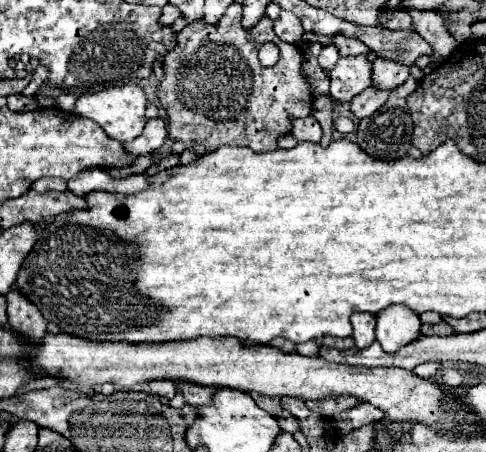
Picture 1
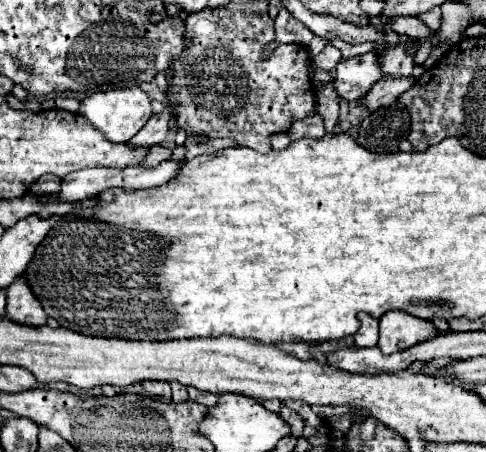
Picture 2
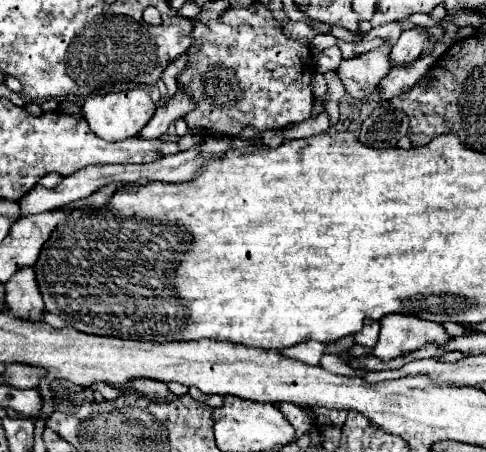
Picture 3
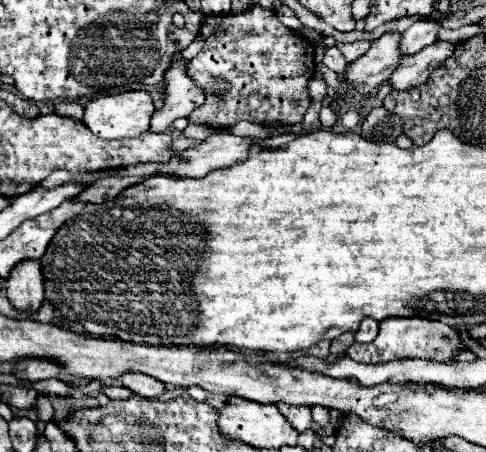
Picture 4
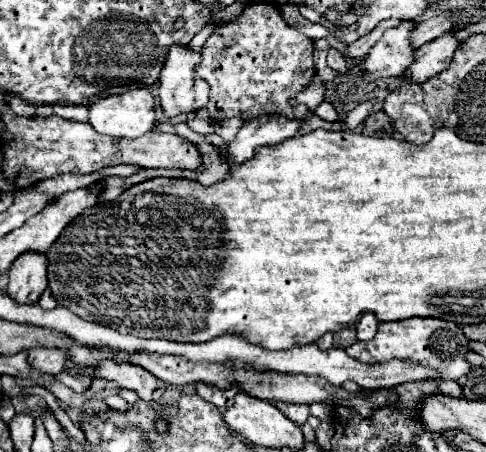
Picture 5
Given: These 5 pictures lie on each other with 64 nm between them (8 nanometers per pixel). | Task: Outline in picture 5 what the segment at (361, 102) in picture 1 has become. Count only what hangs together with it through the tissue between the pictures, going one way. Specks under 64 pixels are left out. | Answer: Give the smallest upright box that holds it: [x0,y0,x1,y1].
[406,30,460,80]

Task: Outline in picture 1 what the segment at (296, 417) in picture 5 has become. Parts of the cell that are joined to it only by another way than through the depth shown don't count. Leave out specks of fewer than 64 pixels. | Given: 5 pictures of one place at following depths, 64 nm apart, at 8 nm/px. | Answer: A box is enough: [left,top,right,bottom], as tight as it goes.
[278,414,300,434]

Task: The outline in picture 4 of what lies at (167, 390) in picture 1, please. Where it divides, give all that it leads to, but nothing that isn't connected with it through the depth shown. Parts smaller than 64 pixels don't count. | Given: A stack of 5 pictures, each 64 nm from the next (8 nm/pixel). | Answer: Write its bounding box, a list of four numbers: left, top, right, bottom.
[118,372,164,398]

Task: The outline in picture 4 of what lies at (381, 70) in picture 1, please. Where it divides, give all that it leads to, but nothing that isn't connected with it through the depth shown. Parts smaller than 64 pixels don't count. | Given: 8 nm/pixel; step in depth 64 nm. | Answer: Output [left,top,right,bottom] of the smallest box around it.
[400,18,442,54]

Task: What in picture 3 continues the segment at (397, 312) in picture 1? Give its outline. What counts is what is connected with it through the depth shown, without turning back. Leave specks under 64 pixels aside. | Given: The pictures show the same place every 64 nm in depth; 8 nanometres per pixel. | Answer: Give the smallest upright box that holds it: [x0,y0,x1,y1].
[348,316,452,360]

